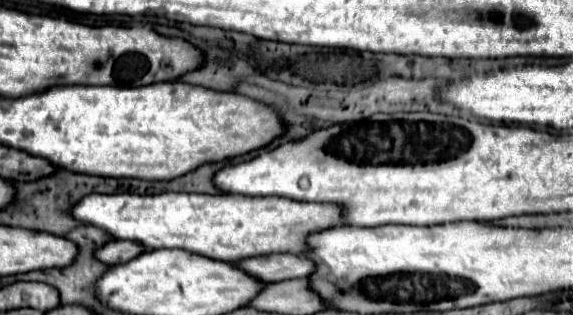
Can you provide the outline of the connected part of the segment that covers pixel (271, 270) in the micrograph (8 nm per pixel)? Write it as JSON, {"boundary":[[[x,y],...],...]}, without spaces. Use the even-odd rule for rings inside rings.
{"boundary":[[[297,254],[253,256],[253,258],[235,262],[235,266],[261,282],[307,278],[309,270],[313,268],[313,266],[309,266],[309,260],[305,256],[297,256]]]}

